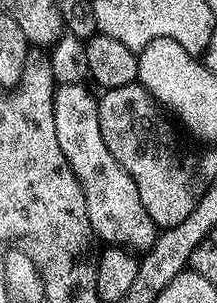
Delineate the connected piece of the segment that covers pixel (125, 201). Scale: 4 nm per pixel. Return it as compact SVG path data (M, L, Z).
M75 83L70 87L60 87L54 101L54 133L58 133L58 149L62 157L68 163L68 167L80 183L80 193L84 196L86 205L86 217L89 228L97 240L100 239L104 245L111 245L116 249L127 249L132 253L143 253L149 251L154 245L158 234L158 228L154 220L148 216L142 201L138 197L138 189L134 181L114 161L110 149L106 149L106 143L102 141L100 126L98 125L98 99L94 94L87 91L87 86Z

